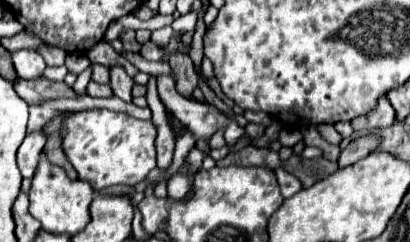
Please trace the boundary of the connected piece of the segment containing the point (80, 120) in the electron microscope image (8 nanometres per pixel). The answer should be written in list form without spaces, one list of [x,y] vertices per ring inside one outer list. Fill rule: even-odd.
[[[83,110],[69,114],[65,128],[67,134],[63,138],[63,150],[79,172],[79,178],[87,180],[95,192],[113,184],[135,186],[143,182],[147,174],[157,166],[157,128],[151,120],[137,120],[129,114],[111,110]]]

